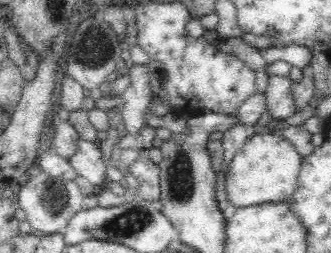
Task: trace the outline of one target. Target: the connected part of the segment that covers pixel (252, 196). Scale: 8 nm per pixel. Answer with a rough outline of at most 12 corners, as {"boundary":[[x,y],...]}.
{"boundary":[[281,133],[252,134],[227,166],[235,209],[286,203],[302,158]]}

